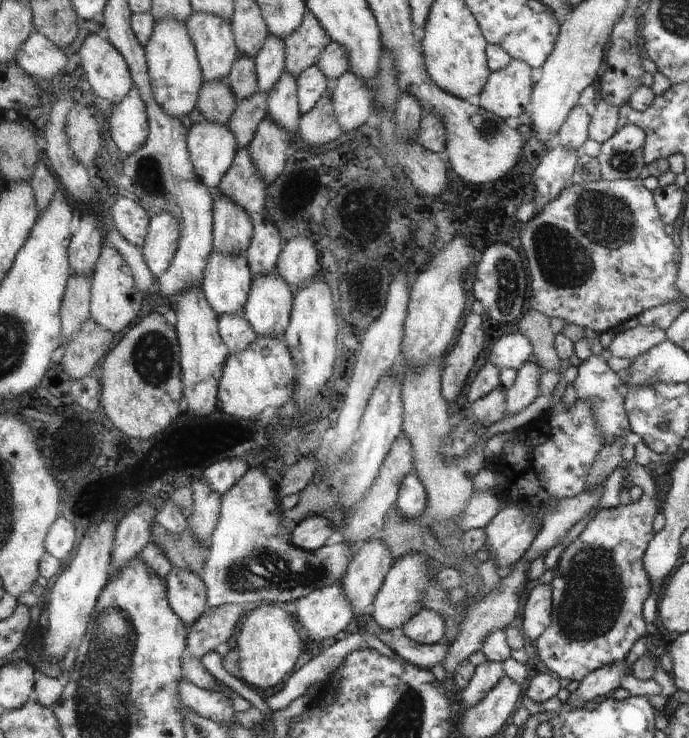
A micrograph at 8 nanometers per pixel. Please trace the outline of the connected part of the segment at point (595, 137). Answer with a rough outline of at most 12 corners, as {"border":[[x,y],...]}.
{"border":[[598,98],[589,140],[601,145],[618,129],[618,107]]}

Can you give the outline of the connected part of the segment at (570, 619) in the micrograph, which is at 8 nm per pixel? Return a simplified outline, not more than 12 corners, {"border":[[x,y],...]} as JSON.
{"border":[[661,495],[601,509],[553,571],[534,645],[579,684],[645,634]]}

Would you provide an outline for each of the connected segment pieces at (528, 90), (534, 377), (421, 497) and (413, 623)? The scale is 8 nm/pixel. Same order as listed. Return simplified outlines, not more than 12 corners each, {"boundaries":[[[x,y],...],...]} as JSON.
{"boundaries":[[[513,60],[492,72],[478,107],[513,123],[532,102],[535,75]],[[530,360],[506,391],[505,416],[529,408],[541,392],[544,370]],[[415,472],[399,488],[403,520],[425,518],[428,492]],[[424,609],[402,630],[419,644],[438,644],[445,620]]]}

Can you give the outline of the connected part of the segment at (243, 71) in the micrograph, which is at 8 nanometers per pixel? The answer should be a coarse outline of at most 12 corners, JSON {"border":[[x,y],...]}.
{"border":[[240,55],[226,83],[239,101],[255,96],[254,59]]}

